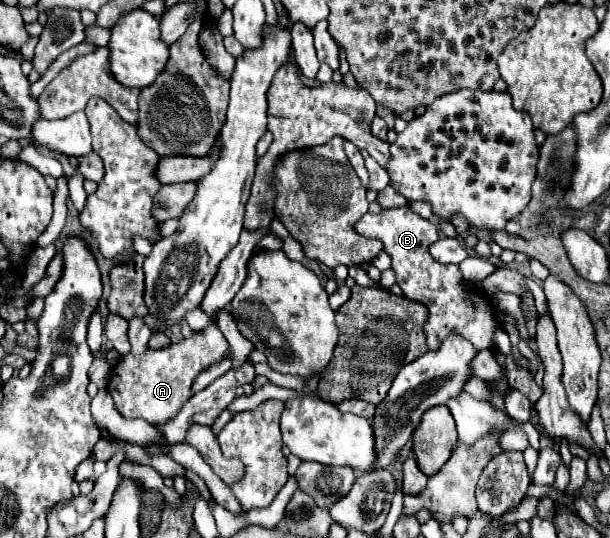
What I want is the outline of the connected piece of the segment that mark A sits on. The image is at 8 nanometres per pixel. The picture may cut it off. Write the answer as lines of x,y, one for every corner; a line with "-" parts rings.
132,319
128,327
128,337
132,349
130,353
120,357
116,367
112,367
108,391
112,393
116,407
124,417
142,417
154,425
168,423
168,419
172,419
172,415
176,415
176,411
180,411
180,407
184,407
184,403
192,399
194,379
212,363
228,357
228,341
216,325
166,349
150,349
148,325
142,319

